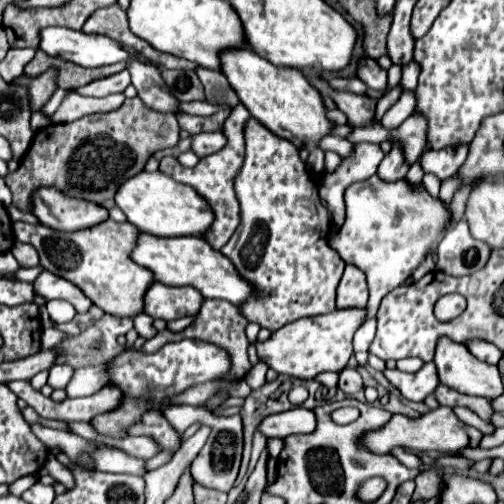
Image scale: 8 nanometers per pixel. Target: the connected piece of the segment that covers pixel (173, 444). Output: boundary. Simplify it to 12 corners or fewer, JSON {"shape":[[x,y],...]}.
{"shape":[[148,411],[130,435],[150,435],[164,449],[178,449],[180,435],[166,417]]}

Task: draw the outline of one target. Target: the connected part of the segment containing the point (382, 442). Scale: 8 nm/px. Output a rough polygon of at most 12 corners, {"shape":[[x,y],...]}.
{"shape":[[450,407],[416,419],[396,413],[360,443],[378,455],[394,447],[456,453],[482,433]]}

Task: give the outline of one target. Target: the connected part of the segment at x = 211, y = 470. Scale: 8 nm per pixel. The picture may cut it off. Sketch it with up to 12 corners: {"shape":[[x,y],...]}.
{"shape":[[200,411],[212,427],[192,477],[230,491],[242,459],[240,415]]}

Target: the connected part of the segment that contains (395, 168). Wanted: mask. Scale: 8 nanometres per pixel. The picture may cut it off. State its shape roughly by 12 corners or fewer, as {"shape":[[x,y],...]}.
{"shape":[[394,141],[382,159],[378,175],[384,181],[402,179],[410,165]]}

